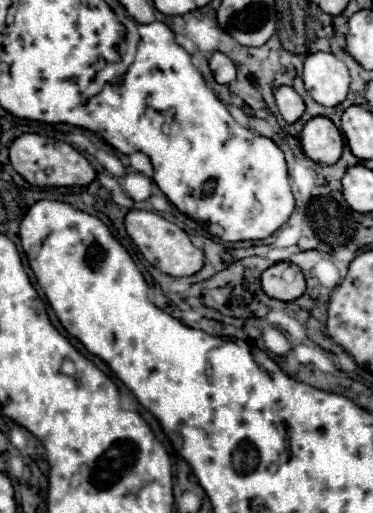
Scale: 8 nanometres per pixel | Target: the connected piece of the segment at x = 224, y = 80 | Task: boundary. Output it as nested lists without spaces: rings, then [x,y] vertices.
[[[213,52],[211,60],[209,60],[209,66],[211,66],[211,70],[215,74],[215,80],[219,84],[229,84],[229,82],[235,80],[235,72],[237,72],[235,64],[223,52]]]

